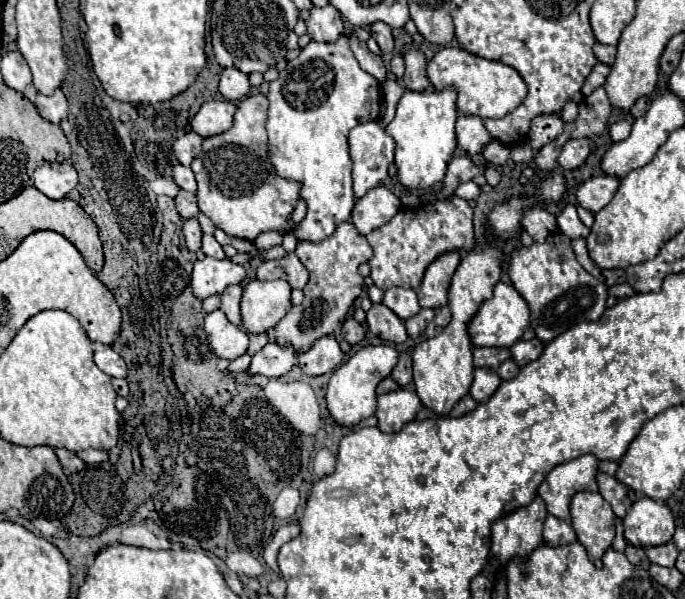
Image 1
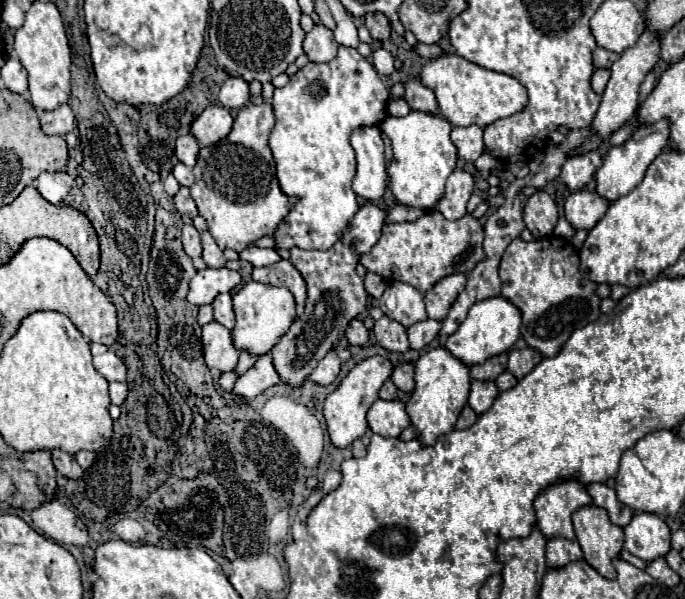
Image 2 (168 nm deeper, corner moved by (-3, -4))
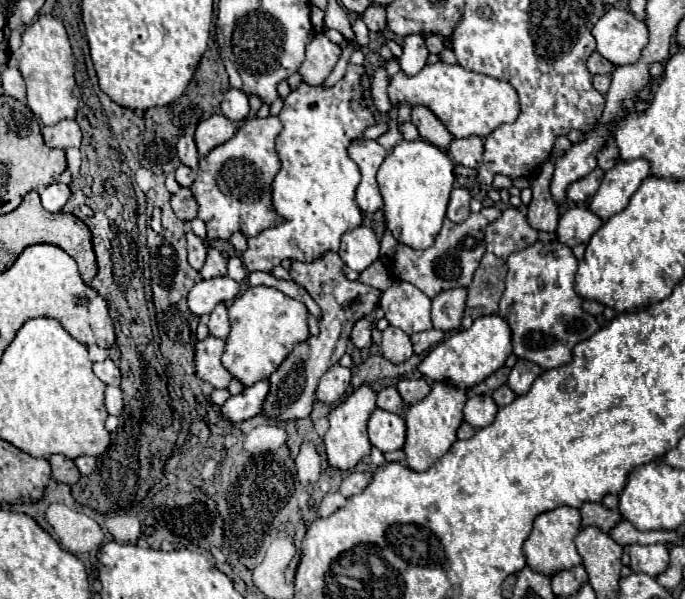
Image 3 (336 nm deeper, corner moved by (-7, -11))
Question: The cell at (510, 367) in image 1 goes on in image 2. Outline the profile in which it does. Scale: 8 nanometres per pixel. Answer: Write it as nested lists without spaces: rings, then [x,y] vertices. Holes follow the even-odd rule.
[[[502,372],[498,378],[496,378],[496,386],[498,386],[498,390],[500,392],[506,392],[506,390],[510,390],[510,388],[514,388],[516,386],[516,378],[510,374],[510,372]]]

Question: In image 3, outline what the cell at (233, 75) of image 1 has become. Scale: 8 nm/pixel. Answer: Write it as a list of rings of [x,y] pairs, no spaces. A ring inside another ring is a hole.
[[[230,89],[226,95],[224,95],[224,101],[222,101],[222,113],[232,119],[232,121],[242,121],[246,119],[248,111],[250,111],[250,105],[248,105],[248,95],[240,89]]]

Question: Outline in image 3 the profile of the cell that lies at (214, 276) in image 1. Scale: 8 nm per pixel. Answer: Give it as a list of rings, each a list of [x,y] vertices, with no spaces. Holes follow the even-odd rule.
[[[214,277],[196,283],[188,293],[188,307],[194,315],[212,313],[218,303],[232,301],[240,291],[240,283],[230,277]]]

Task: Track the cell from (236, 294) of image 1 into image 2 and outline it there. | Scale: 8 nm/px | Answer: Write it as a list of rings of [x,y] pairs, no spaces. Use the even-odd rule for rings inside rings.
[[[218,294],[212,302],[214,308],[214,320],[222,324],[224,328],[232,330],[234,328],[234,312],[232,312],[232,294]]]

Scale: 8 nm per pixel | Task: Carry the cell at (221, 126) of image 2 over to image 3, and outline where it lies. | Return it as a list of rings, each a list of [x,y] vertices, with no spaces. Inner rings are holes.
[[[212,115],[198,123],[196,145],[200,155],[208,155],[214,147],[226,143],[236,133],[236,123],[224,115]]]

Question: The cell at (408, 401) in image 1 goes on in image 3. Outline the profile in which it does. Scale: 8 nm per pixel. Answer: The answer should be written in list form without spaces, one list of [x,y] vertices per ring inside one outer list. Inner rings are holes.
[[[376,409],[368,419],[368,437],[382,453],[396,451],[406,441],[406,421],[396,413]]]

